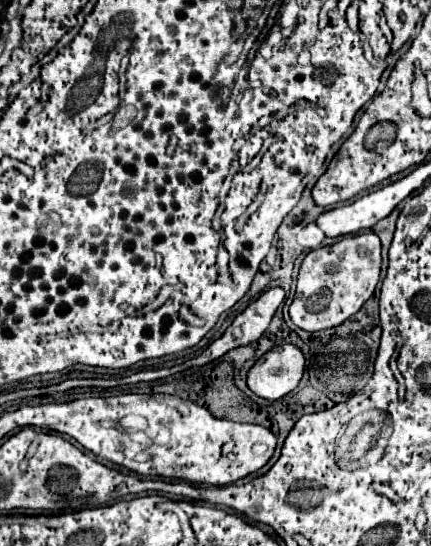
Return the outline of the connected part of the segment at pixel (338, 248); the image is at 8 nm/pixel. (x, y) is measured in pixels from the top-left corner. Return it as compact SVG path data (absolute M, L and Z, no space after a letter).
M374 233L344 237L332 247L310 251L298 273L298 289L290 305L290 319L304 331L322 331L344 323L374 295L380 281L380 265L380 239Z

